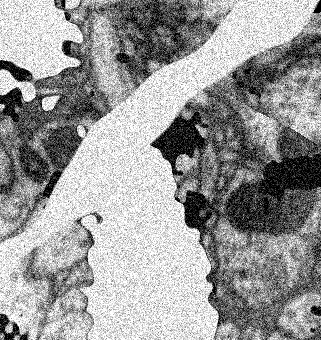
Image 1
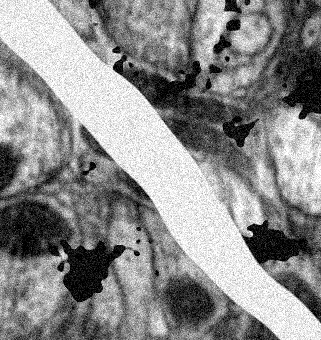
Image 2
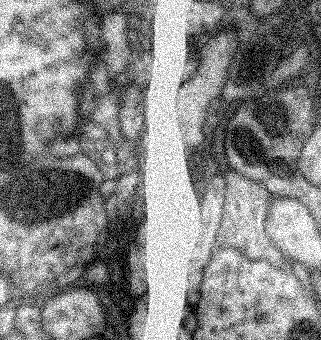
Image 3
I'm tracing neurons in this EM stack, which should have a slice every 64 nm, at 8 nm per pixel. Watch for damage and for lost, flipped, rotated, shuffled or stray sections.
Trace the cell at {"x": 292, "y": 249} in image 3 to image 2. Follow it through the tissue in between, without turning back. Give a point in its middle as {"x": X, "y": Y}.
{"x": 246, "y": 207}

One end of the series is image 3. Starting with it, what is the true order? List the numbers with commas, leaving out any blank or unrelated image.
3, 1, 2

